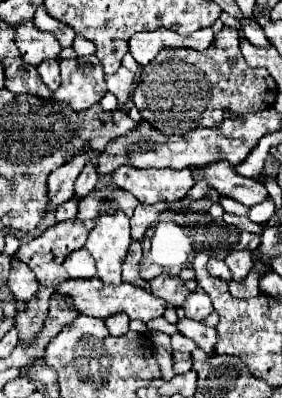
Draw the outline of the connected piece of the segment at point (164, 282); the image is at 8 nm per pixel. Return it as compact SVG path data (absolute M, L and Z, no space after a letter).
M160 274L152 282L154 282L154 296L164 298L166 302L170 302L174 306L182 306L182 302L188 296L188 288L184 286L184 282L178 276Z

